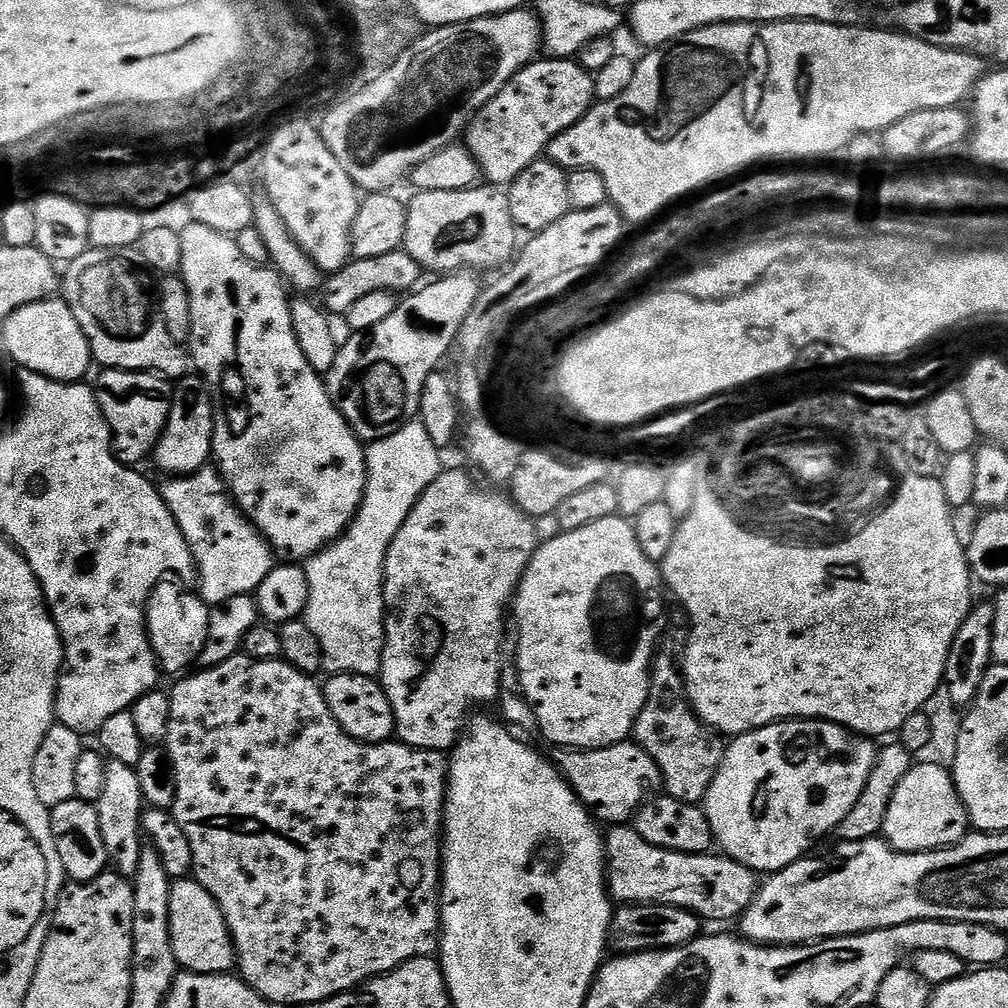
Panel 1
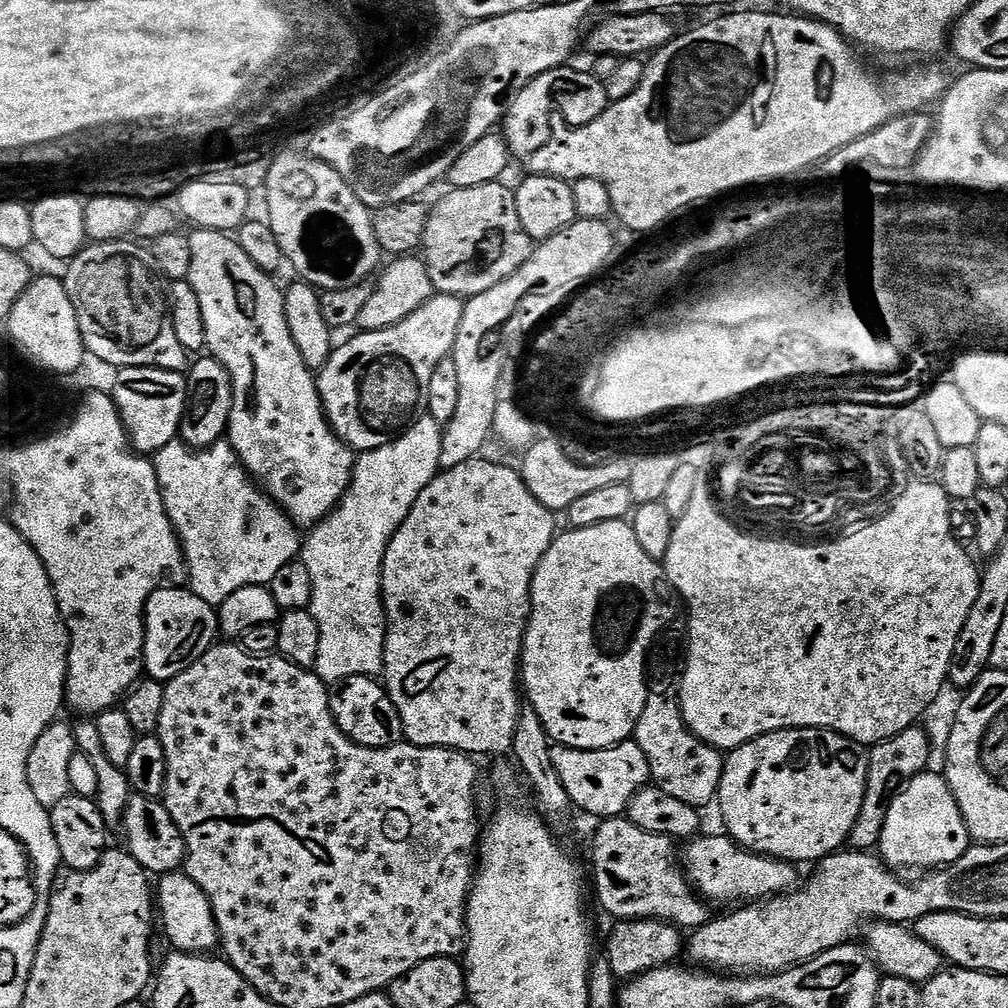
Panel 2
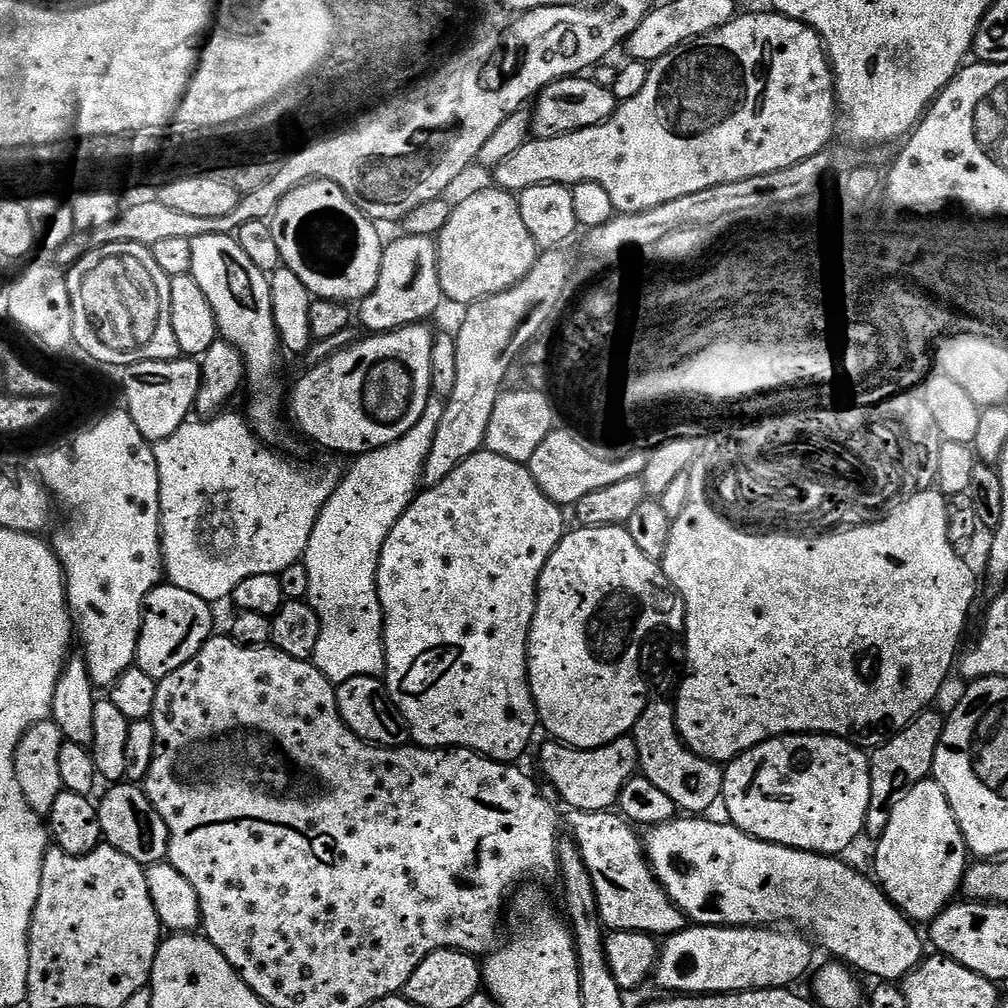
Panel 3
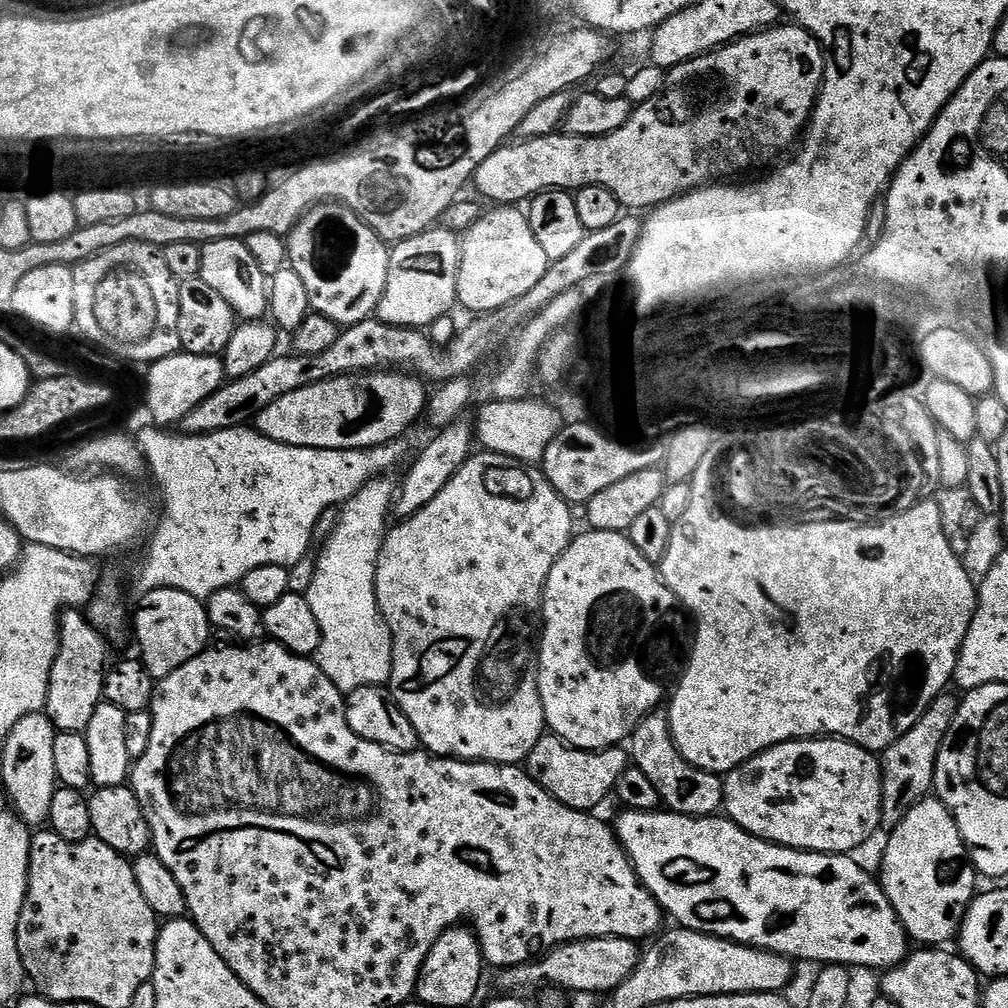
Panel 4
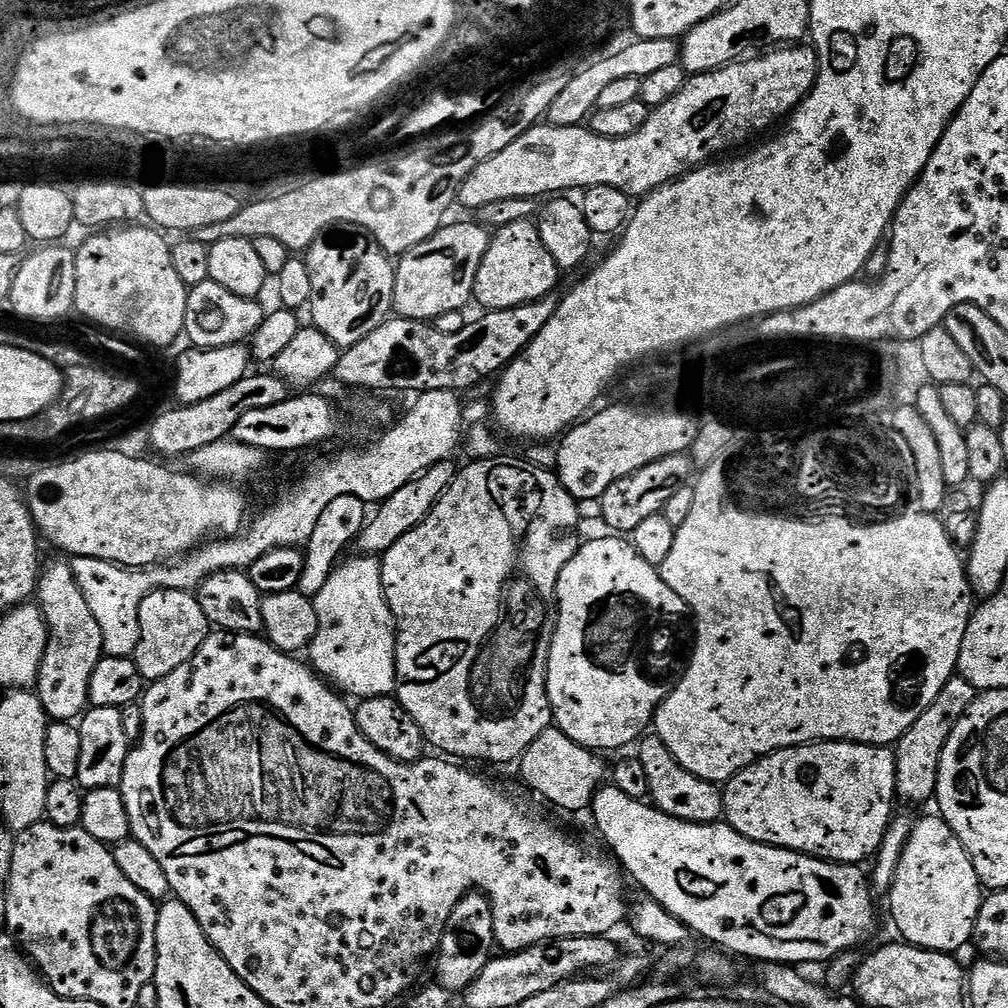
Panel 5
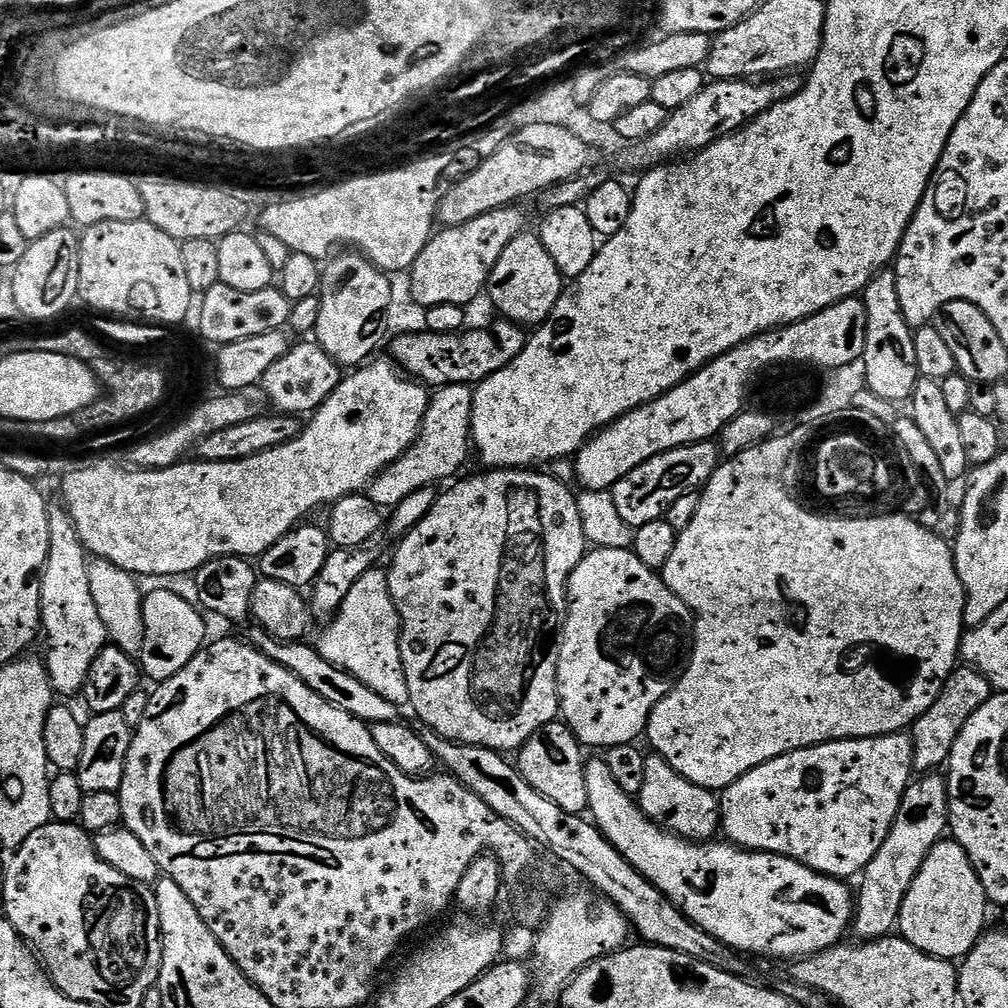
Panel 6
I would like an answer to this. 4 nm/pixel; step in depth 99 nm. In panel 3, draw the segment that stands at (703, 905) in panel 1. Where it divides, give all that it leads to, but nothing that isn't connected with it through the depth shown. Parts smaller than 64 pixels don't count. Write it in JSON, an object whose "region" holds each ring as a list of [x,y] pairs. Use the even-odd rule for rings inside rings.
{"region":[[[619,811],[576,812],[572,832],[582,858],[592,875],[596,901],[605,929],[614,932],[645,932],[667,938],[689,927],[683,910],[668,897],[648,863],[646,844],[635,827]]]}

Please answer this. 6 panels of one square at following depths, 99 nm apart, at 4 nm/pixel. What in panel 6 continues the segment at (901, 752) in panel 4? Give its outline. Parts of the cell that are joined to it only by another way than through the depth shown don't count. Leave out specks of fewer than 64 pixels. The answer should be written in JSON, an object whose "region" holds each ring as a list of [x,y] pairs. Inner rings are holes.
{"region":[[[957,666],[950,678],[946,678],[946,686],[942,686],[942,694],[938,694],[934,706],[919,716],[910,729],[914,750],[913,769],[920,774],[932,774],[943,769],[950,758],[954,742],[958,742],[958,734],[962,734],[962,726],[966,726],[972,715],[993,695],[992,684],[978,669]]]}

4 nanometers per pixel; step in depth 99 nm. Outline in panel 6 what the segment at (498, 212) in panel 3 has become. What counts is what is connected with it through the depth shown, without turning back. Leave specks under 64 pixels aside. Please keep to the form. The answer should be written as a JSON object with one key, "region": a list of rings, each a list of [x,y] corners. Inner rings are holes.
{"region":[[[525,230],[513,238],[510,246],[502,250],[502,258],[494,262],[486,296],[492,299],[493,306],[500,311],[503,319],[521,326],[539,326],[554,310],[565,287],[565,277],[560,275],[558,266],[554,266],[554,258],[546,254],[546,246],[542,246],[539,235],[535,231]]]}

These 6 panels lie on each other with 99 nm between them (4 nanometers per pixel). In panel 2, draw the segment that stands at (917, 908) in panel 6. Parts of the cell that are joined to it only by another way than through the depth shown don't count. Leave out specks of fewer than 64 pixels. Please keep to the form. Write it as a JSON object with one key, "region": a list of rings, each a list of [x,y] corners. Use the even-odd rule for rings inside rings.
{"region":[[[925,770],[920,772],[915,778],[906,785],[901,792],[896,795],[894,802],[890,806],[890,814],[886,814],[886,826],[882,826],[882,838],[878,845],[879,855],[882,857],[885,864],[893,870],[904,870],[900,868],[924,868],[920,870],[935,870],[937,868],[945,868],[948,864],[958,862],[958,858],[962,858],[962,854],[966,854],[970,847],[970,837],[968,835],[968,827],[962,818],[962,810],[958,806],[958,802],[954,798],[954,794],[950,790],[947,779],[939,771]]]}

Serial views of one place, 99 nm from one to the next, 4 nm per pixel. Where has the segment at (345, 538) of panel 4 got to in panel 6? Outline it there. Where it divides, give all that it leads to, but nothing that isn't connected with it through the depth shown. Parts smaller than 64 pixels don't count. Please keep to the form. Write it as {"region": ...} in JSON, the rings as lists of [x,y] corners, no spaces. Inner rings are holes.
{"region":[[[383,567],[371,568],[346,594],[346,602],[336,611],[328,628],[320,636],[320,656],[334,666],[354,674],[362,686],[370,686],[374,694],[394,702],[403,709],[408,704],[406,674],[400,653],[400,615],[394,606],[394,598],[388,592],[388,574]]]}

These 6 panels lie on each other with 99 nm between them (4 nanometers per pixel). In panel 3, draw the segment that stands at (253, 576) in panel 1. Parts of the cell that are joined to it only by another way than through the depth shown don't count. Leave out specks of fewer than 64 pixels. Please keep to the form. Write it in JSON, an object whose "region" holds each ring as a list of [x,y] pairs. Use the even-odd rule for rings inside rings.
{"region":[[[228,414],[208,418],[205,424],[196,419],[186,422],[178,430],[174,430],[174,434],[170,434],[170,438],[155,441],[152,450],[154,458],[158,462],[158,478],[160,479],[160,511],[162,513],[160,517],[160,538],[164,549],[164,567],[167,579],[174,586],[178,586],[182,590],[190,590],[190,594],[198,594],[198,598],[209,602],[227,601],[231,597],[232,591],[241,582],[246,582],[246,578],[250,578],[254,574],[279,576],[288,567],[303,561],[304,551],[310,542],[310,534],[314,530],[314,522],[338,483],[337,473],[324,472],[319,476],[318,473],[307,472],[304,468],[296,469],[286,457],[279,456],[276,453],[277,449],[275,447],[269,446],[252,431],[251,423],[243,415],[240,415],[241,417],[224,415]]]}

